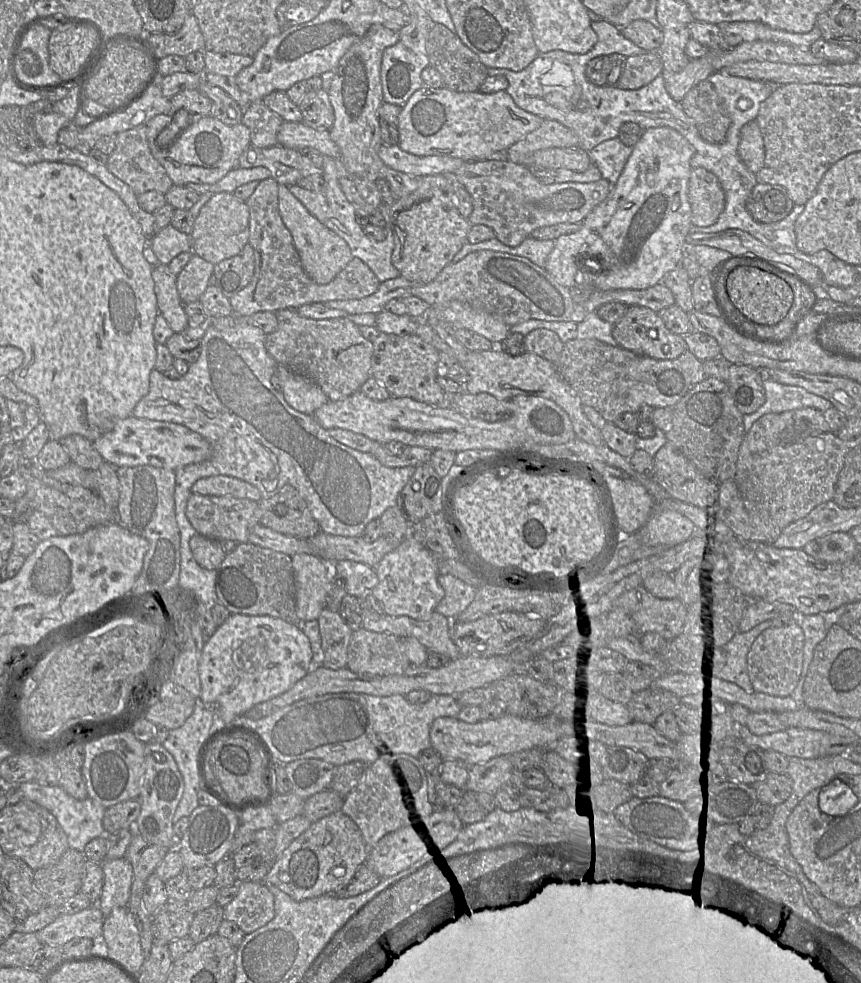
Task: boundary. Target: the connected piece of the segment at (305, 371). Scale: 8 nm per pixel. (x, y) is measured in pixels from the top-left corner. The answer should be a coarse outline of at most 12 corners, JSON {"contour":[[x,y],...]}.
{"contour":[[275,312],[265,348],[329,401],[370,378],[373,344],[347,318]]}

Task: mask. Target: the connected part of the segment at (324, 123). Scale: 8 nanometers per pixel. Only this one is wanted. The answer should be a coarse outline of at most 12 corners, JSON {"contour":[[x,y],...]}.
{"contour":[[324,89],[307,91],[298,105],[302,122],[329,130],[334,111]]}

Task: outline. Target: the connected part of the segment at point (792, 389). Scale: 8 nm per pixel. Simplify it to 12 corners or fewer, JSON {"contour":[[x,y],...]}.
{"contour":[[764,377],[766,402],[744,415],[747,433],[768,413],[833,405],[802,387]]}

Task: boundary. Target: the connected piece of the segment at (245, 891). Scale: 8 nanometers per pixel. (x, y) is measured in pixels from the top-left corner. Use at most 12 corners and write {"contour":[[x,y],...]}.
{"contour":[[239,882],[223,915],[249,934],[273,919],[263,882]]}

